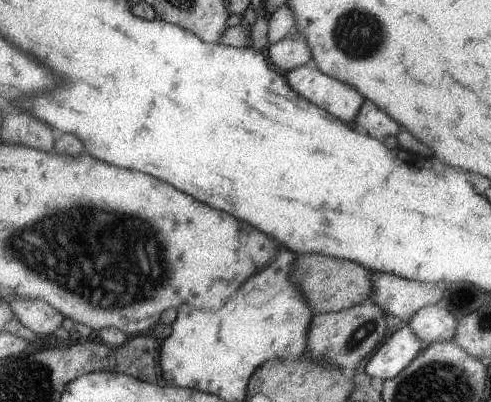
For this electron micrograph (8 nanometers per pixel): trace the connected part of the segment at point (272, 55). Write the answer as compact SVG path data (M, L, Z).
M295 29L280 41L266 46L265 53L280 73L286 73L295 67L301 66L311 58L305 40Z

